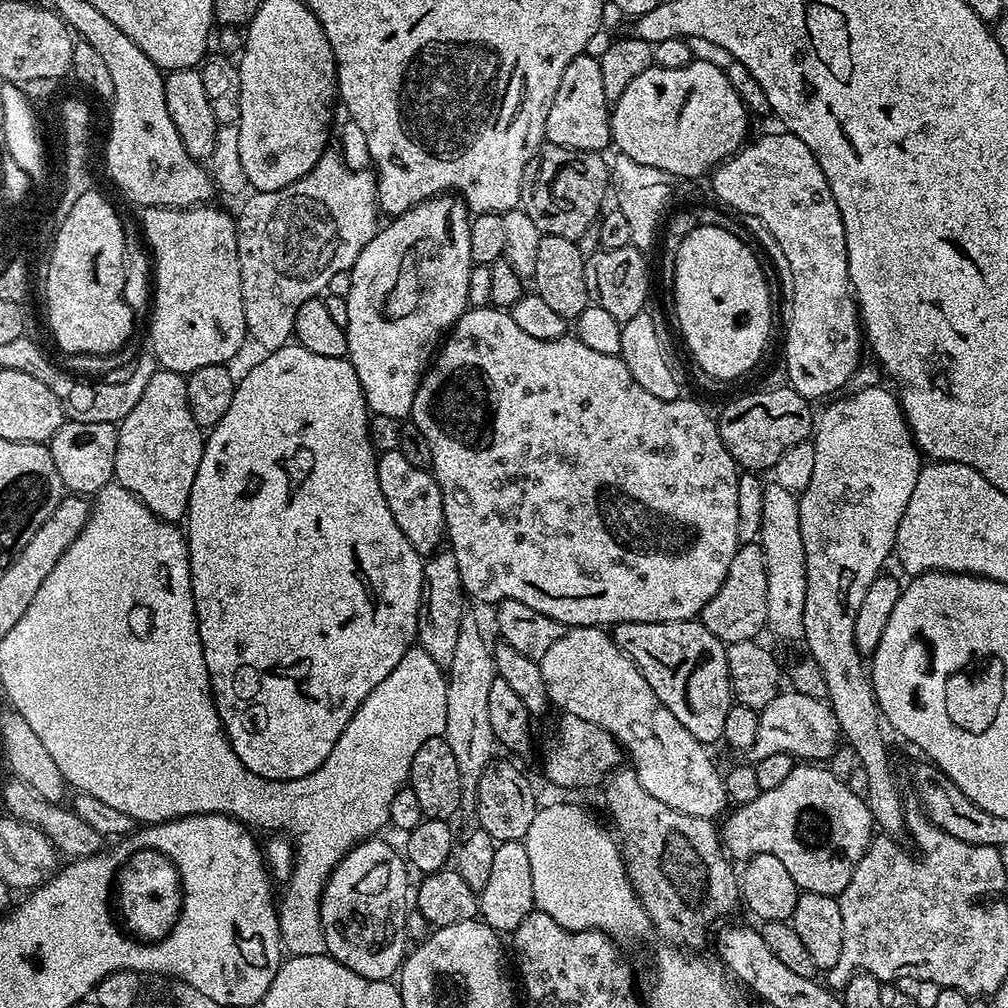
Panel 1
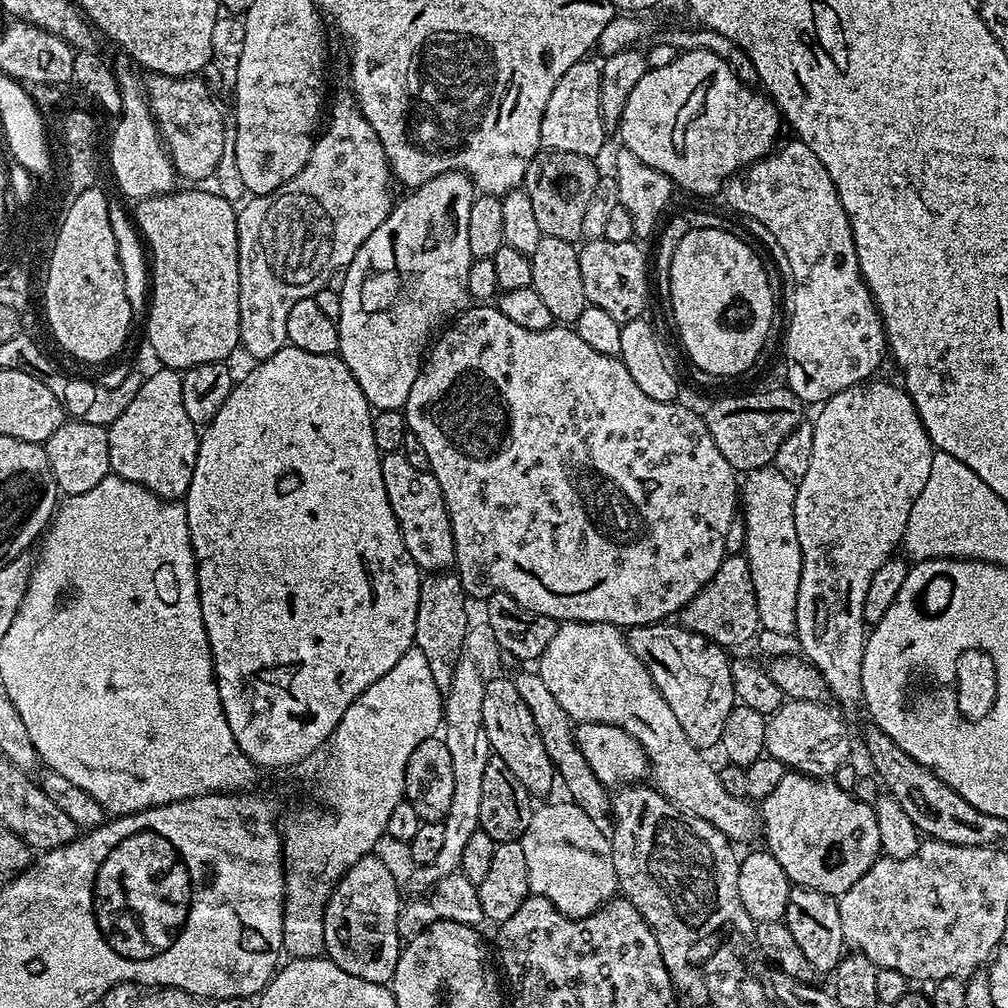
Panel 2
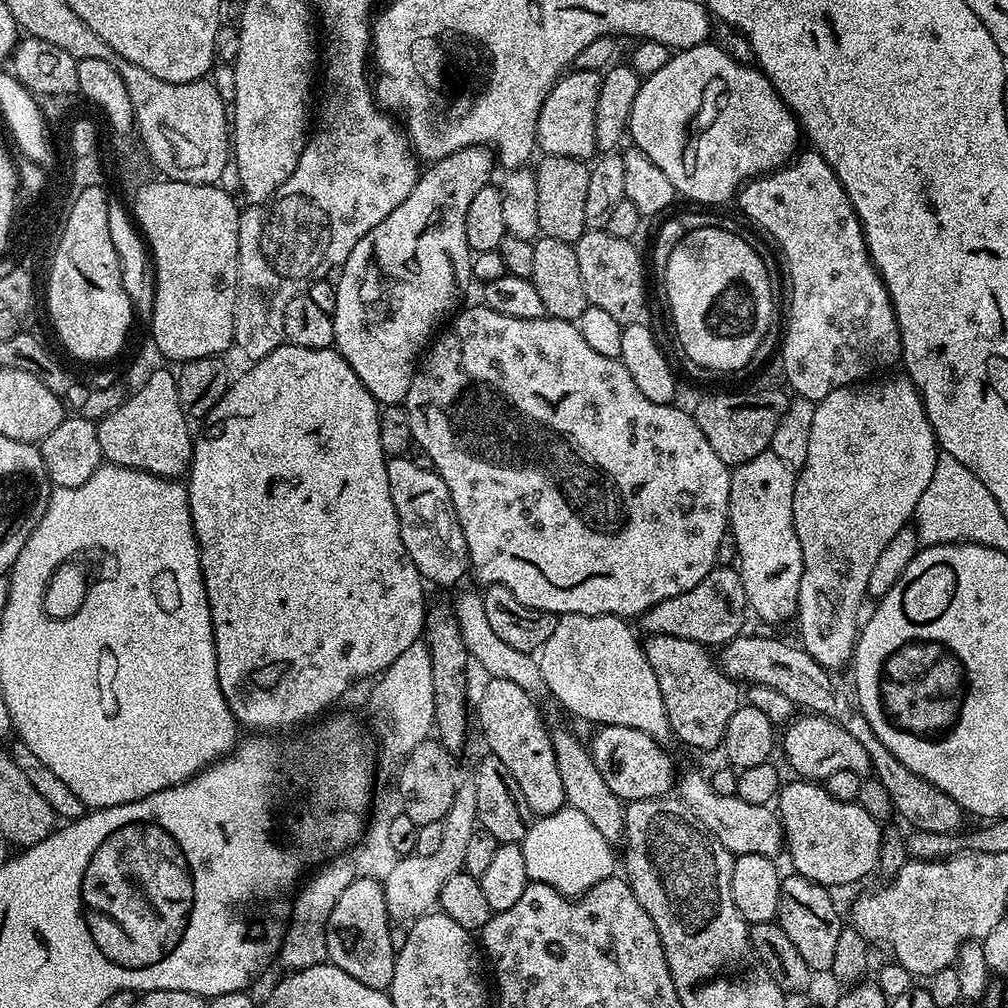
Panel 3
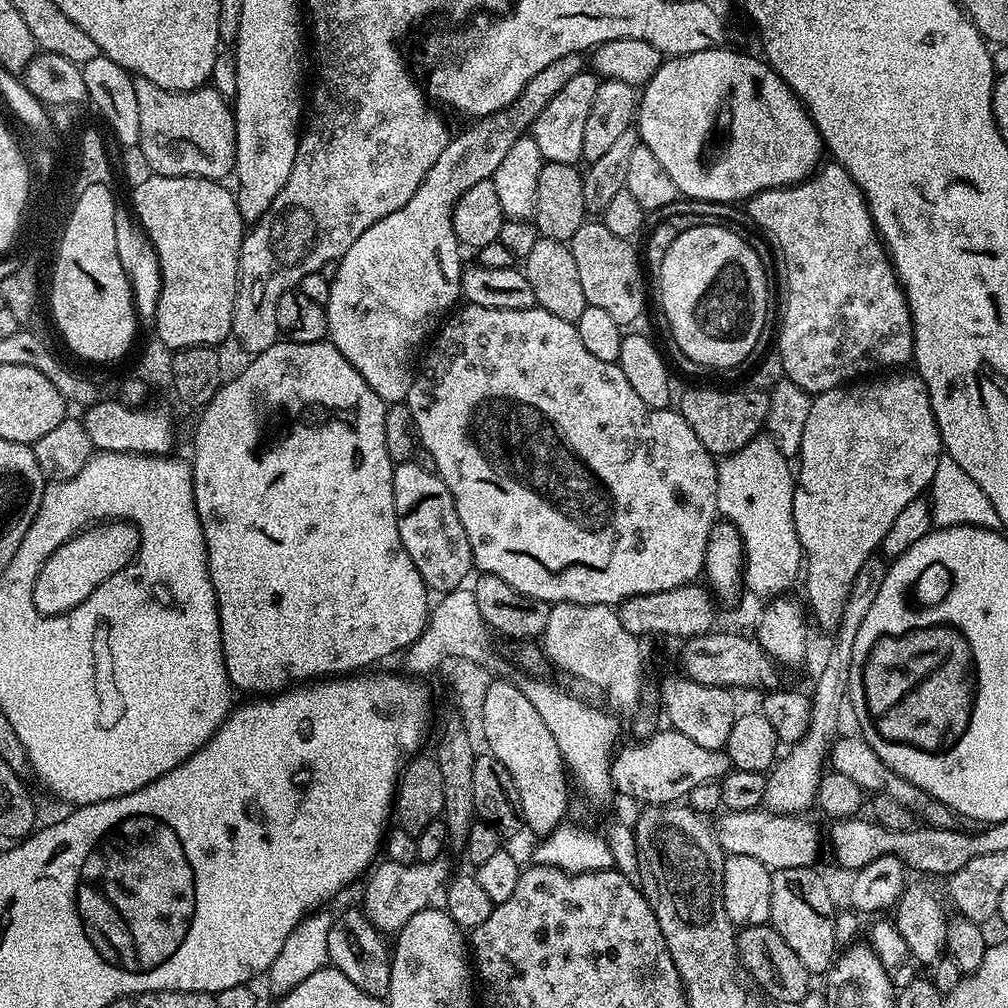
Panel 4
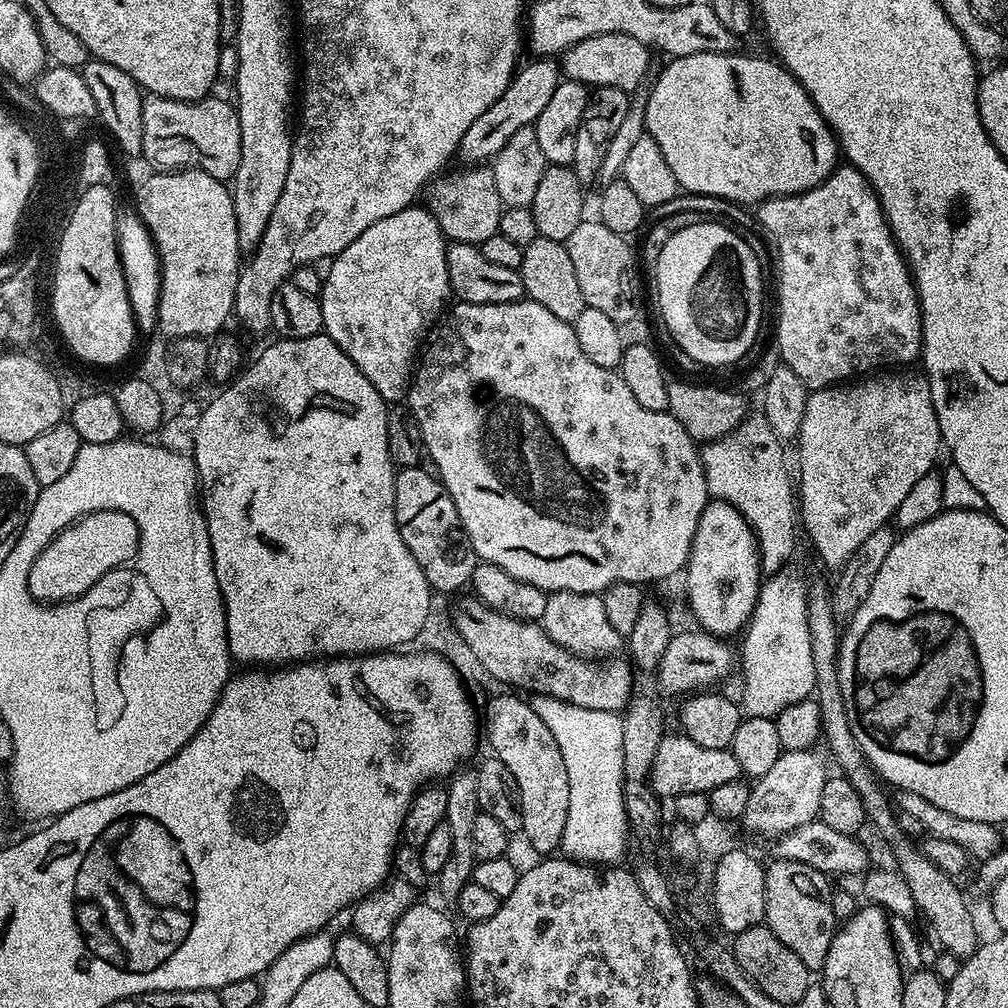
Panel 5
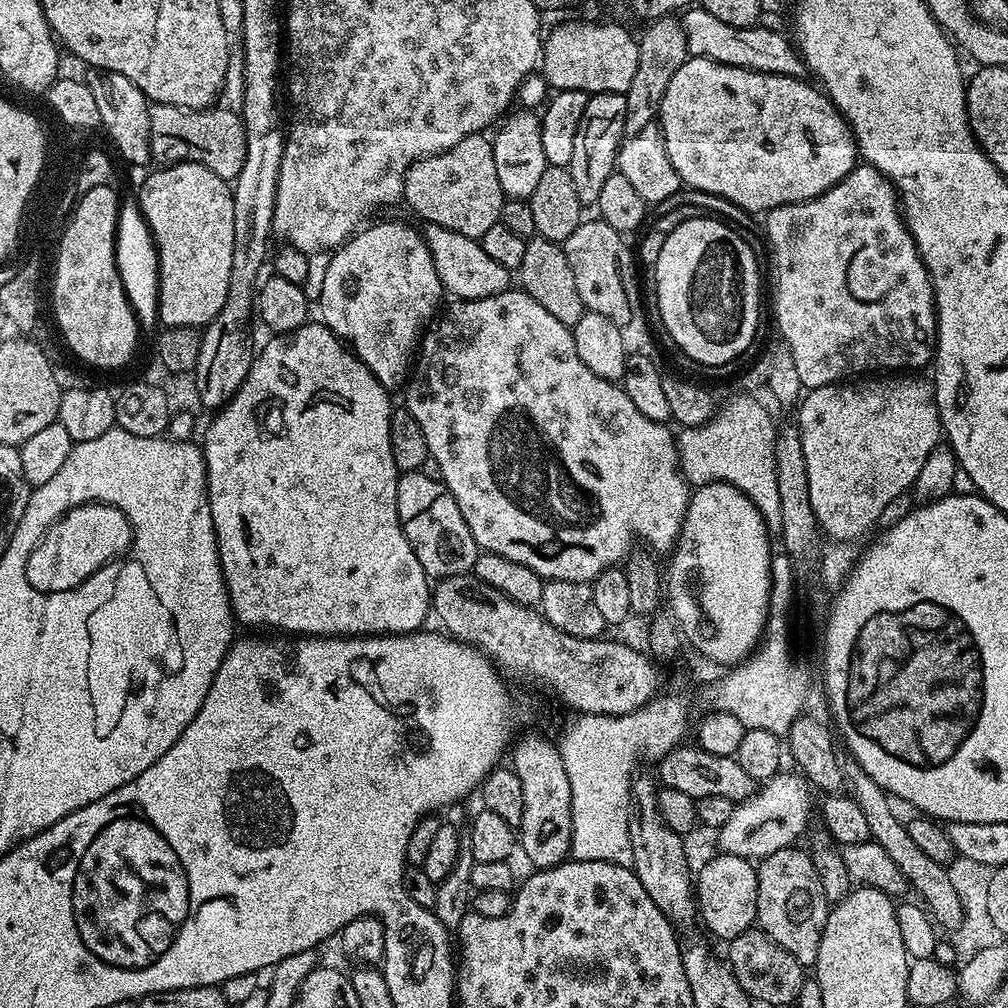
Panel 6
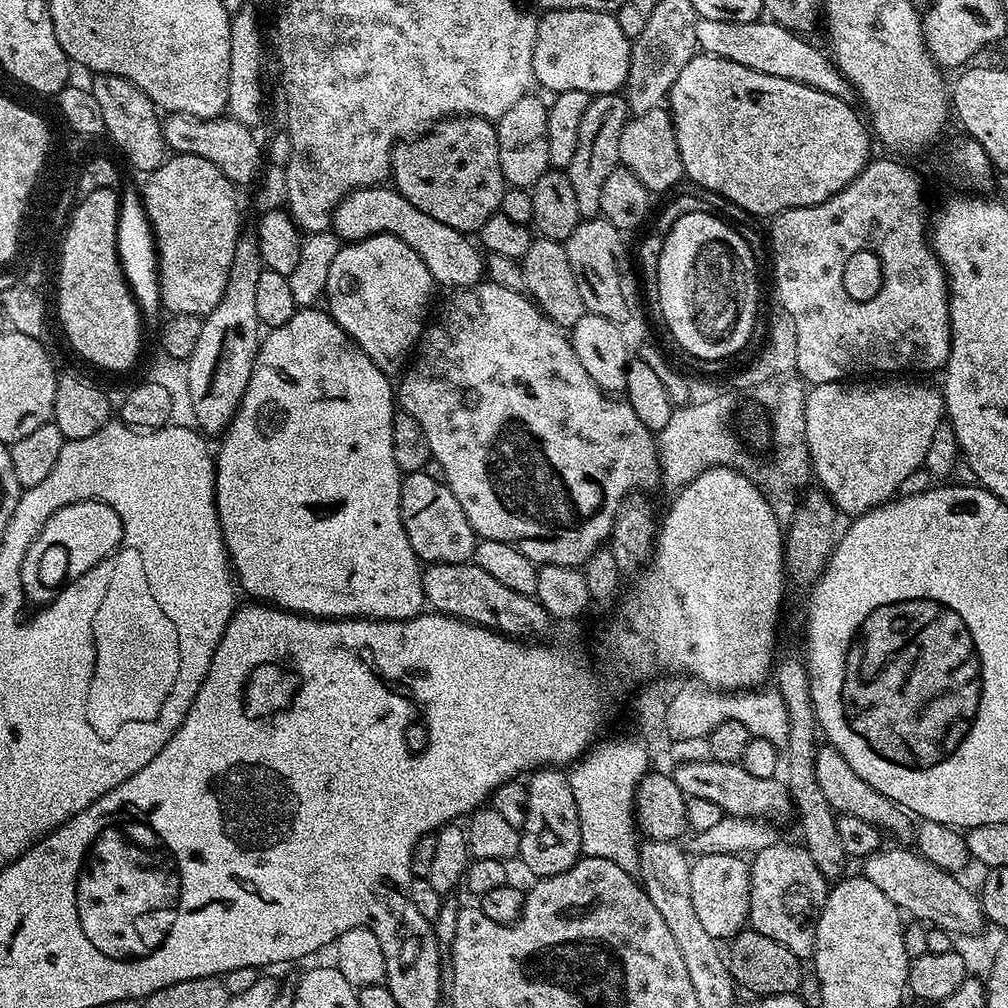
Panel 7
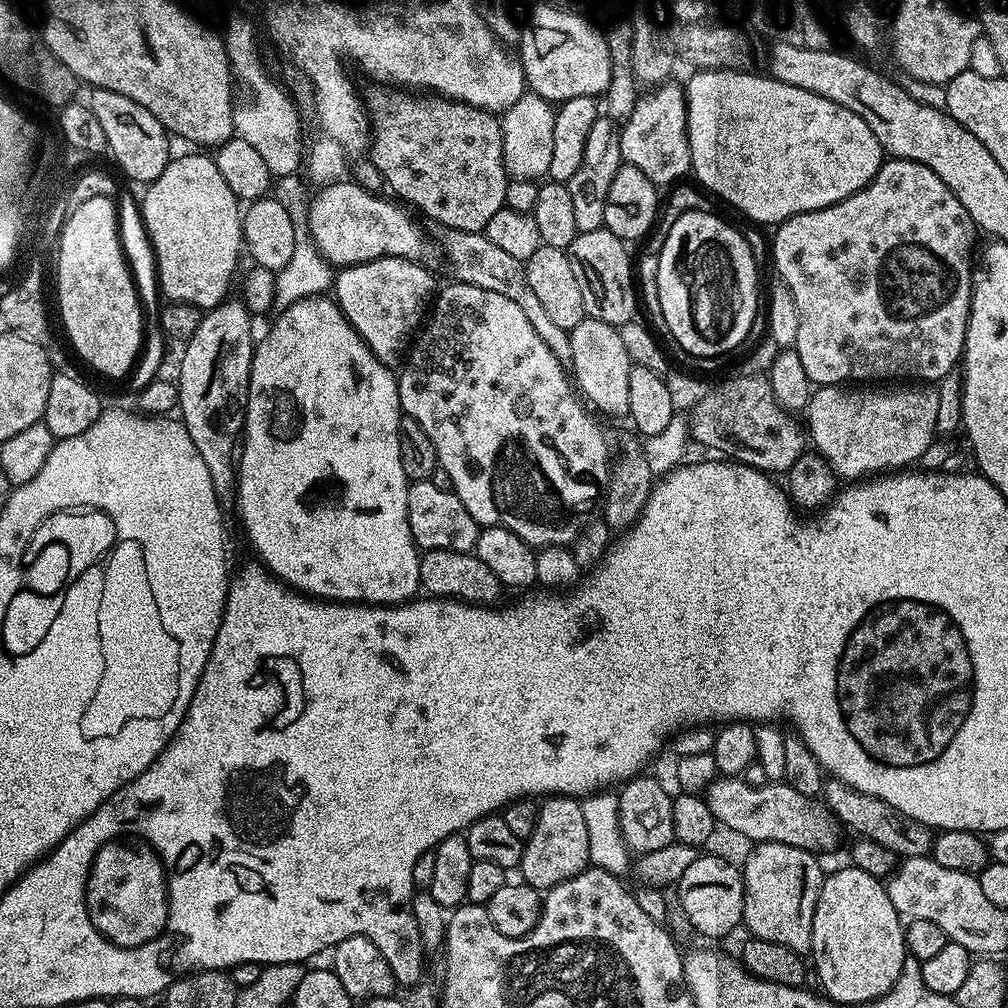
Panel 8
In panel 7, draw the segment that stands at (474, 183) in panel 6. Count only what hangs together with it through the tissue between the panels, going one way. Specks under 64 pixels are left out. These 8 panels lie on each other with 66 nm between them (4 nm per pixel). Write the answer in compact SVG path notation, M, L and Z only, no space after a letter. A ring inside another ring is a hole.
M457 116L455 118L441 120L432 131L425 132L424 135L419 138L413 138L407 142L401 142L393 148L392 175L390 180L396 191L404 195L406 202L418 206L418 210L422 210L422 214L430 214L430 218L434 218L438 222L442 222L446 226L450 226L459 232L465 234L479 233L481 226L484 225L490 217L499 213L502 194L506 187L506 181L502 174L502 170L500 169L500 163L498 162L498 134L496 133L495 123L490 120L483 120L480 116Z

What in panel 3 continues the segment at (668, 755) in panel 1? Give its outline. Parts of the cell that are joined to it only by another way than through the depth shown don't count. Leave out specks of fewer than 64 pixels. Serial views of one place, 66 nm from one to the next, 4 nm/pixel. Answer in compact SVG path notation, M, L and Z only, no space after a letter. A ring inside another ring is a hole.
M563 613L554 634L538 649L542 678L550 696L566 711L593 720L596 726L630 726L664 742L670 729L662 690L658 690L658 678L654 678L643 643L636 641L628 624L622 616ZM688 772L679 777L679 799L686 805L688 811L695 816L726 846L726 850L732 852L733 857L746 854L762 854L773 858L781 855L785 847L784 828L780 825L780 817L769 805L750 806L742 802L738 797L720 796L712 789L711 779L706 778L700 772Z

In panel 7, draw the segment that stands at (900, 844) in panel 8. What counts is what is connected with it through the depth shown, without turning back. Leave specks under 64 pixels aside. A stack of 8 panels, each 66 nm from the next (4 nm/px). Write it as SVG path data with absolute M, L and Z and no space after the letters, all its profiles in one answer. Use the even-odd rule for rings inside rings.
M824 746L816 753L815 773L818 778L819 789L832 807L832 811L842 816L862 818L862 822L868 822L870 826L880 829L881 833L897 836L897 841L908 842L914 836L914 820L911 815L900 805L895 804L890 798L886 798L878 790L874 790L850 766L844 761L843 756L836 753L831 746Z

